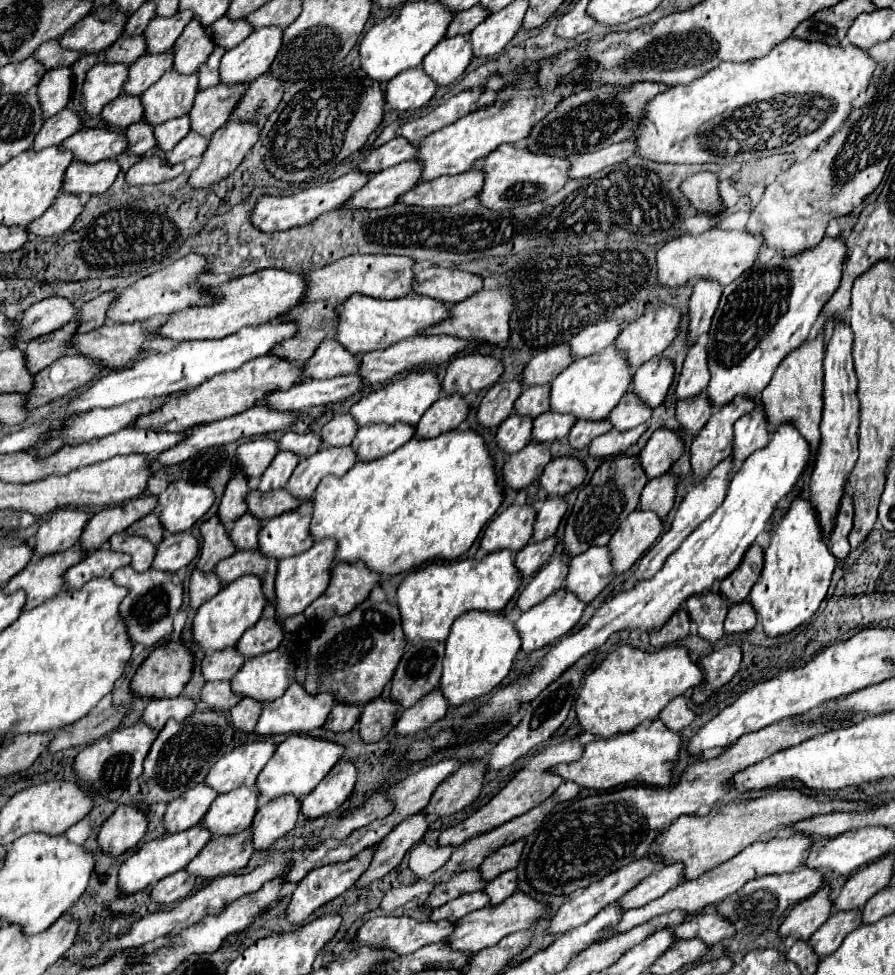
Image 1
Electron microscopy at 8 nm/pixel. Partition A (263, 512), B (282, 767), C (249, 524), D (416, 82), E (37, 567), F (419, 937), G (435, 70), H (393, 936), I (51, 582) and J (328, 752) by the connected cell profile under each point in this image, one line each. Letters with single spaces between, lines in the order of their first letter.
A
B J
C
D
E I
F H
G

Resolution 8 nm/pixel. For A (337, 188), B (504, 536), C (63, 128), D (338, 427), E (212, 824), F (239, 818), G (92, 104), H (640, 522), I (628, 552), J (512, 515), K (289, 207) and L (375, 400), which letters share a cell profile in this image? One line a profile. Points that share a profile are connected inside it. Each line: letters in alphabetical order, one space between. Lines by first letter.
A K
B J
C
D
E F
G
H I
L

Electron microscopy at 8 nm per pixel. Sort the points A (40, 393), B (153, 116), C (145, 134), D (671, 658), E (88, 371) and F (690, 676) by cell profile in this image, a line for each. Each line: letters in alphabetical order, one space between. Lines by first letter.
A E
B
C
D F

